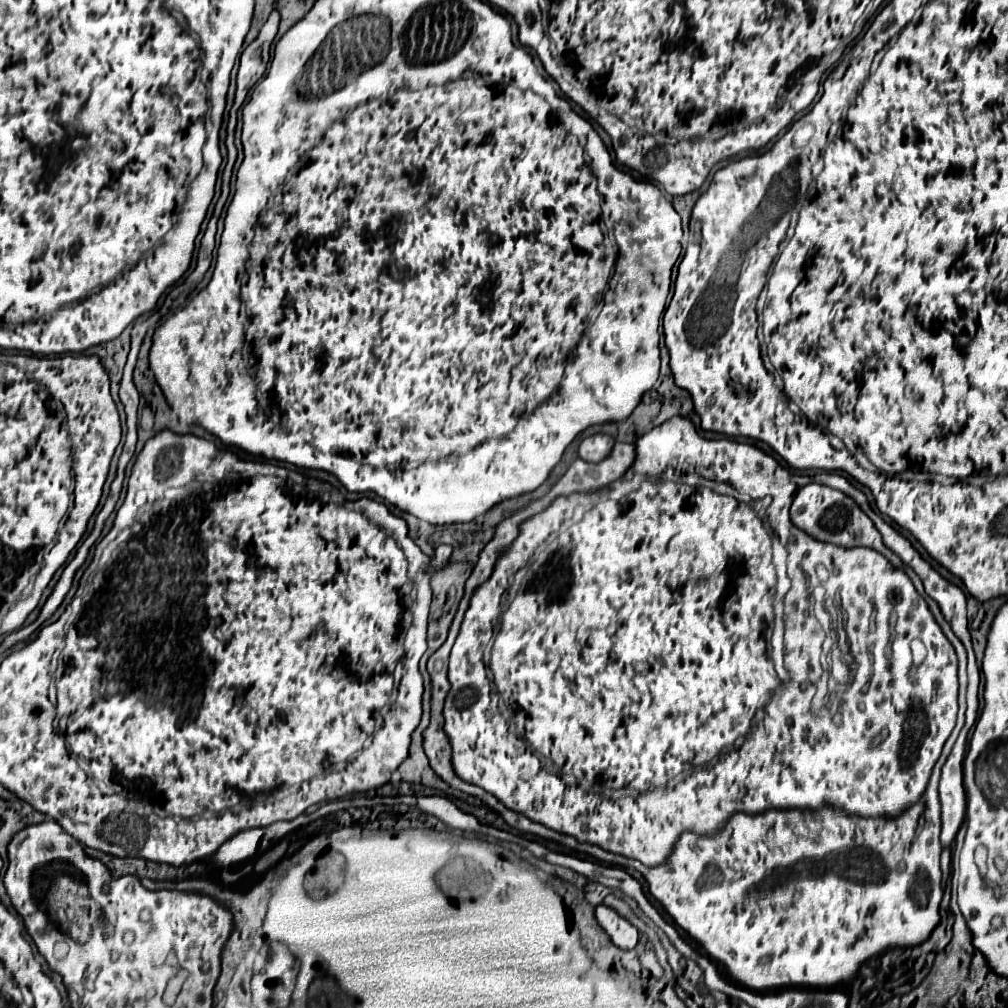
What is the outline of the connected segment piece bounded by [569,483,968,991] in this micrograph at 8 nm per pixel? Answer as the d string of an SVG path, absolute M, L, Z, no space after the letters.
M807 485L795 493L791 505L791 521L801 531L811 537L835 543L841 547L871 547L883 553L891 565L901 565L903 571L913 581L915 589L923 595L933 613L935 621L955 647L959 659L959 713L957 725L945 743L943 755L933 767L929 785L919 803L905 809L899 817L849 817L843 809L769 809L767 813L759 813L759 817L749 817L747 813L735 813L731 821L723 827L723 833L715 833L713 837L699 837L697 833L681 833L675 849L671 851L671 861L667 865L659 865L655 869L645 867L643 863L627 857L611 857L611 853L579 843L571 837L571 849L583 849L583 853L591 853L591 857L599 857L599 861L615 861L615 865L633 867L639 871L647 885L649 893L663 905L663 909L673 917L673 921L695 939L713 959L717 959L725 971L747 989L767 991L779 987L821 987L831 989L843 981L851 981L857 977L859 967L879 953L895 947L915 947L921 945L935 925L939 925L939 906L943 897L941 887L940 855L941 843L941 805L937 795L937 783L941 775L941 767L951 751L953 741L957 739L963 723L965 723L965 687L968 686L967 655L963 643L955 637L949 623L943 619L939 605L923 593L921 579L907 567L891 549L885 549L879 531L873 527L871 519L859 509L859 505L847 497L845 493L825 487L825 485Z

